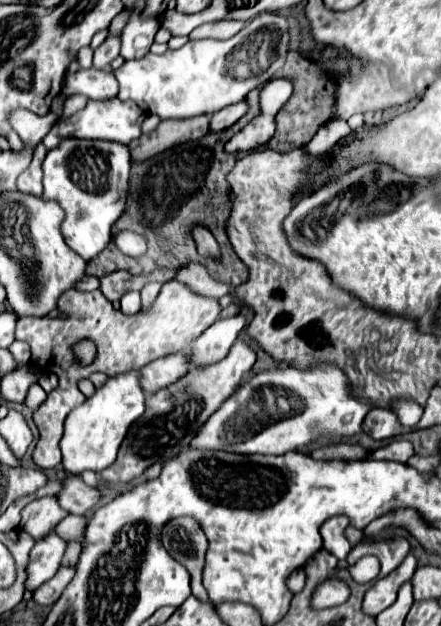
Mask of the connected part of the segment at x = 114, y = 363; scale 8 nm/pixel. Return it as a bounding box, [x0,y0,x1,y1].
[16,281,220,467]

